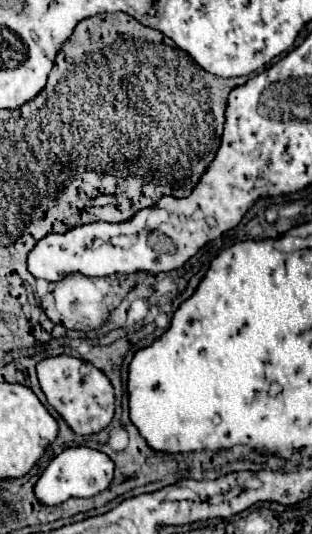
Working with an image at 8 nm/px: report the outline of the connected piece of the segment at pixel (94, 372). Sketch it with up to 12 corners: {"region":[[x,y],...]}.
{"region":[[59,355],[37,365],[47,403],[77,435],[115,415],[111,381]]}

